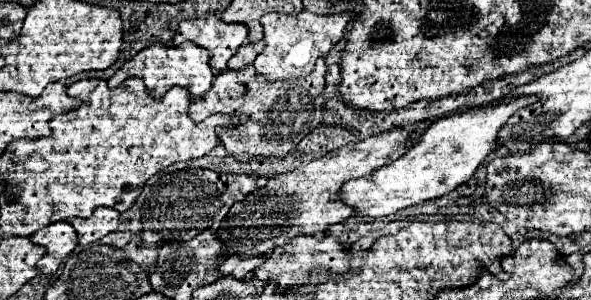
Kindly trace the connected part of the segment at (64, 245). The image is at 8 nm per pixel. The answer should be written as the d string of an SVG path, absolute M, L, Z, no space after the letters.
M58 222L50 224L36 234L30 236L34 244L42 244L46 248L44 258L36 264L36 268L44 274L52 274L58 270L58 266L68 258L68 254L76 248L78 238L72 230L70 222Z

